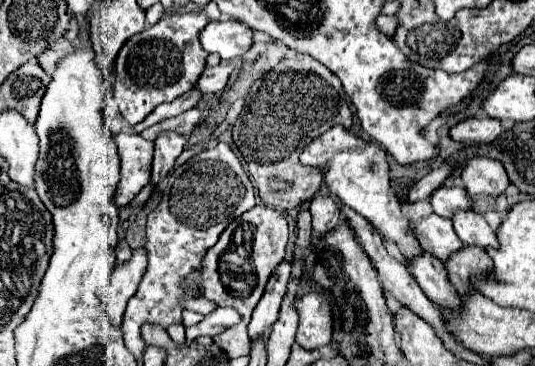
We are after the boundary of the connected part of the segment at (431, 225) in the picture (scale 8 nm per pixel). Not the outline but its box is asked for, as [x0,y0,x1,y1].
[411,214,463,262]

